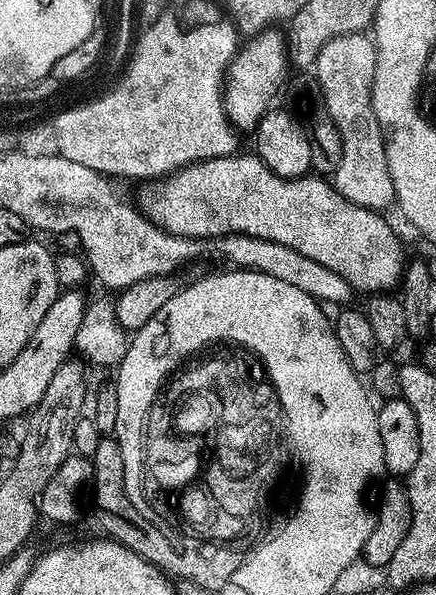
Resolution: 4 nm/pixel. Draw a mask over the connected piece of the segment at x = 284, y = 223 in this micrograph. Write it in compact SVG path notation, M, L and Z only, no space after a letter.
M235 154L233 156L225 156L224 158L214 158L205 160L200 164L190 164L187 168L181 168L165 177L162 188L162 196L158 196L154 200L154 212L152 211L152 219L154 223L161 224L166 231L173 233L174 236L189 236L191 238L199 238L198 236L215 236L221 238L231 234L243 234L246 236L256 236L276 242L280 246L288 246L292 250L296 250L300 254L304 254L304 258L312 258L312 262L320 262L320 266L328 266L328 270L336 270L336 274L340 274L351 286L351 289L358 288L365 294L383 293L385 290L391 289L392 284L397 285L402 278L402 269L404 267L404 259L402 260L402 244L398 241L398 236L394 233L394 228L385 220L383 213L378 210L365 208L364 206L356 206L352 202L348 202L348 198L344 198L334 189L333 183L329 179L323 178L318 174L307 174L305 176L297 176L295 180L285 180L283 176L276 175L272 170L268 170L268 166L256 154L250 156L242 156L243 154Z

